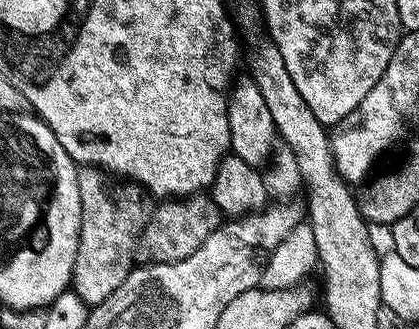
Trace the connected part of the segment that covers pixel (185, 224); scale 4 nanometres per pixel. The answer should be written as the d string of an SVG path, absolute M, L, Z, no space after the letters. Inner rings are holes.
M190 195L180 199L165 199L157 210L148 214L145 230L137 246L136 256L142 262L165 265L169 261L187 259L222 224L223 214L209 195Z

